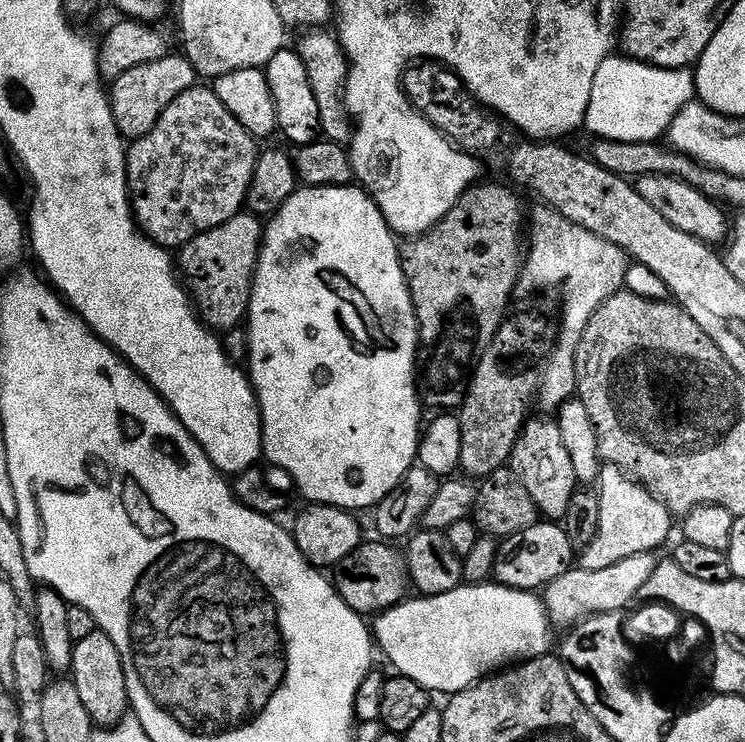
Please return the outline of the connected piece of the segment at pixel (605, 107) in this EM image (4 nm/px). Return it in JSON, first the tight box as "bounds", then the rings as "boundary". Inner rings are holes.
{"bounds":[583,54,696,142],"boundary":[[[613,54],[598,66],[594,82],[590,86],[590,102],[586,106],[583,127],[589,128],[593,137],[618,142],[659,141],[665,135],[670,122],[682,106],[693,103],[696,90],[696,78],[691,67],[663,68],[647,64],[644,60],[634,60],[631,56]]]}

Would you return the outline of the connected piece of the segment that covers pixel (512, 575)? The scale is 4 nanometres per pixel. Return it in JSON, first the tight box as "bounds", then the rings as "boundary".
{"bounds":[492,522,574,590],"boundary":[[[533,522],[521,532],[511,531],[499,541],[496,561],[492,567],[495,583],[505,584],[508,588],[540,590],[558,574],[568,571],[574,564],[574,541],[569,529],[559,528],[556,524]]]}

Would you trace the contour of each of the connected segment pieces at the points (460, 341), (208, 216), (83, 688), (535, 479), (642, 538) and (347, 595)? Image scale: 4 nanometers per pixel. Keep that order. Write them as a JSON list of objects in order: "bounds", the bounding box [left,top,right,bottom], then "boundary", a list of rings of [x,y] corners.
[{"bounds":[399,184,526,410],"boundary":[[[471,184],[456,204],[434,226],[399,245],[400,265],[416,315],[416,391],[432,410],[456,410],[468,392],[468,383],[480,355],[500,329],[509,311],[508,299],[516,292],[522,267],[522,225],[526,220],[520,200],[504,184]]]},{"bounds":[125,84,258,250],"boundary":[[[195,84],[170,102],[146,135],[131,141],[125,151],[129,200],[139,230],[155,244],[174,250],[200,232],[220,225],[241,211],[247,199],[256,165],[258,142],[230,110],[222,105],[211,87]]]},{"bounds":[70,631,129,726],"boundary":[[[102,631],[86,634],[86,638],[78,638],[72,646],[72,666],[70,679],[77,687],[82,705],[92,719],[93,725],[111,726],[129,711],[128,691],[126,690],[126,674],[122,666],[122,658],[110,642],[110,638]]]},{"bounds":[506,419,578,513],"boundary":[[[555,419],[523,421],[523,427],[516,434],[512,454],[506,461],[507,467],[517,480],[526,486],[526,494],[530,494],[532,503],[537,509],[548,512],[563,513],[568,500],[578,487],[574,474],[574,466],[570,463],[570,454],[566,454],[566,445],[562,443],[562,434],[558,430]]]},{"bounds":[578,463,668,570],"boundary":[[[601,463],[600,473],[594,481],[594,491],[598,498],[598,528],[590,543],[583,545],[581,554],[578,556],[578,564],[581,568],[590,570],[602,570],[602,566],[610,566],[622,558],[630,558],[630,554],[639,552],[652,552],[668,536],[668,505],[660,503],[656,497],[651,496],[648,491],[631,479],[618,466]]]},{"bounds":[334,538,410,618],"boundary":[[[380,538],[371,539],[365,539],[352,551],[352,555],[346,560],[348,569],[334,580],[336,593],[346,602],[346,606],[350,606],[365,618],[399,604],[410,592],[403,555],[399,551],[395,552],[391,543]]]}]

